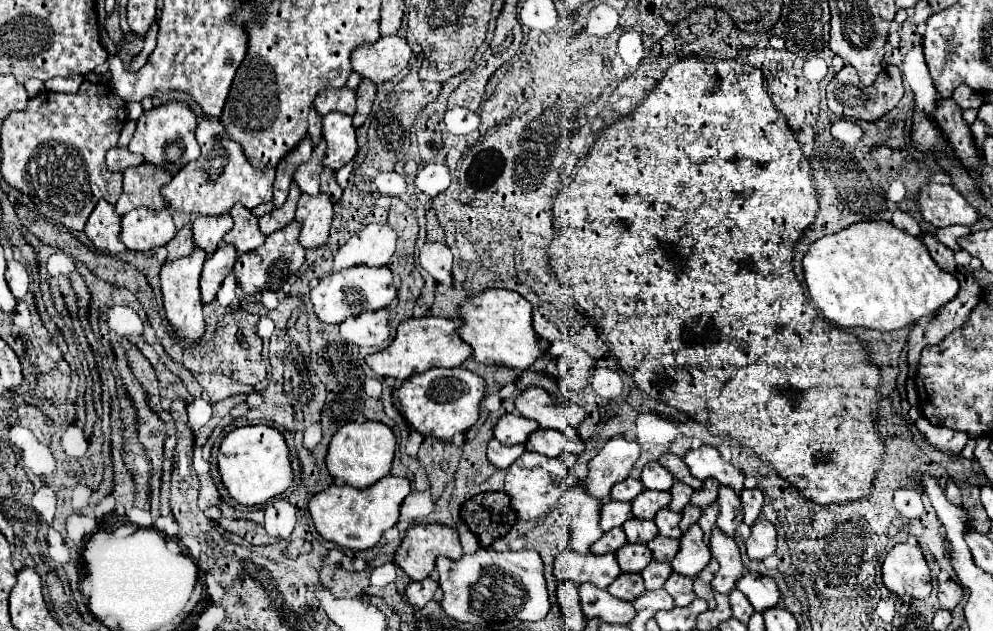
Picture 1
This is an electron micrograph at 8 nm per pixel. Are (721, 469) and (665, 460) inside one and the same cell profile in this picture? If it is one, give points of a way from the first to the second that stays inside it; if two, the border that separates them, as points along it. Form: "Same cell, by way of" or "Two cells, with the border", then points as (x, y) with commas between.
Two cells, with the border (682, 458), (682, 461), (689, 467), (689, 472), (695, 478), (698, 478), (702, 481)

